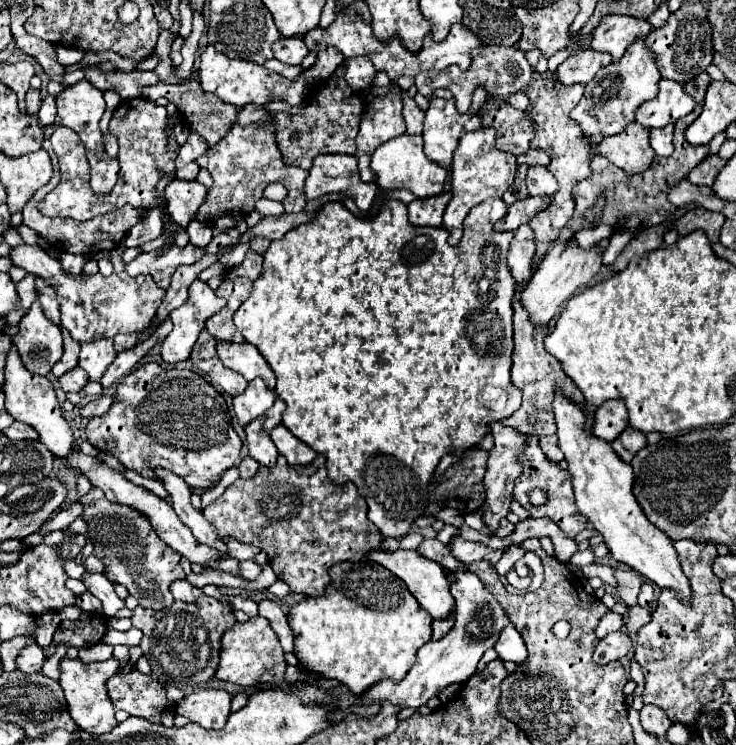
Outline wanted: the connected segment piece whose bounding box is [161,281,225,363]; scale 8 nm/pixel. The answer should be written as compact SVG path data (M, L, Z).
M195 281L189 289L189 299L171 311L173 331L161 345L161 357L165 363L179 363L189 359L191 349L205 327L205 321L225 305L213 289L203 281Z

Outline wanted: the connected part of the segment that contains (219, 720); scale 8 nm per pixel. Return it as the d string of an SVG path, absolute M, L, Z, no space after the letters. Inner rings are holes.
M221 689L195 691L177 703L177 713L205 729L223 729L231 713L231 695Z

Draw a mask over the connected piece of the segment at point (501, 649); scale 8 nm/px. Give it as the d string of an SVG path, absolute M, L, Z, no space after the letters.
M509 625L509 629L505 629L495 645L495 651L499 653L499 657L503 661L513 661L523 665L527 661L527 647L525 641L521 639L521 635L517 633L517 629L513 625Z

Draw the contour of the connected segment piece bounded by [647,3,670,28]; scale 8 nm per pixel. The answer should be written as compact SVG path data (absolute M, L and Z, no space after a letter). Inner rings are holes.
M667 4L661 5L655 13L653 13L647 21L651 24L653 28L659 28L665 25L670 16L670 11Z

